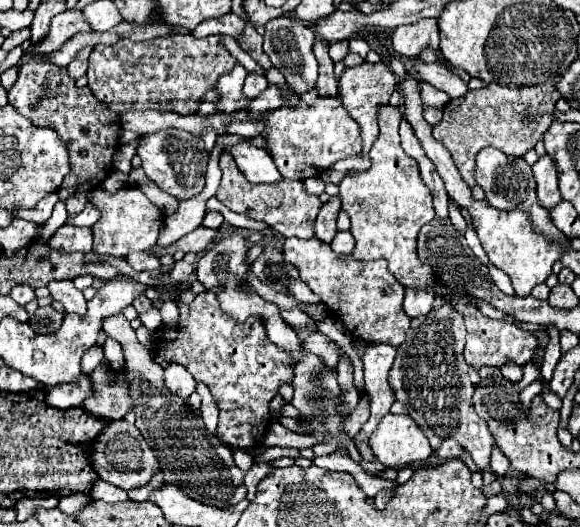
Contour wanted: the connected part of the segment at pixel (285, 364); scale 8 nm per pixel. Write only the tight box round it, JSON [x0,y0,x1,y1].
[155,291,291,451]

